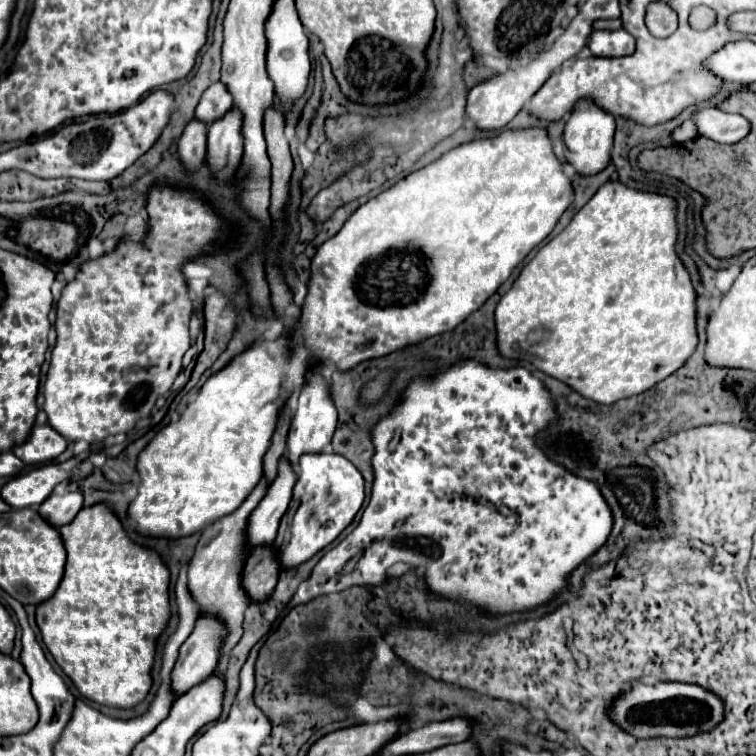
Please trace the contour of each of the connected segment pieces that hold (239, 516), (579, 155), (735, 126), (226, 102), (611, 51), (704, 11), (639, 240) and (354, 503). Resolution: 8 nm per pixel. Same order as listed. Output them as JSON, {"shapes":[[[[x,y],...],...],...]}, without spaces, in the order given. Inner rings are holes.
{"shapes":[[[[261,479],[259,485],[247,495],[247,499],[241,503],[239,509],[235,509],[231,515],[225,515],[223,519],[219,519],[215,523],[207,525],[197,543],[195,555],[189,561],[187,587],[189,587],[193,601],[199,607],[199,613],[213,615],[215,619],[219,619],[223,623],[223,627],[227,631],[223,637],[221,651],[219,651],[219,663],[215,667],[215,675],[219,675],[219,677],[225,675],[231,651],[243,635],[243,611],[249,605],[247,595],[243,595],[243,591],[239,587],[239,569],[245,563],[245,529],[247,529],[245,523],[247,523],[251,509],[257,507],[257,503],[263,499],[265,491],[267,491],[267,483],[263,483],[263,479]],[[217,611],[223,611],[223,617]]],[[[581,101],[575,111],[571,113],[565,131],[563,131],[563,151],[569,165],[583,177],[591,177],[601,173],[611,161],[611,147],[613,147],[613,133],[615,133],[615,117],[605,113],[603,109],[595,107],[591,101]]],[[[703,107],[693,113],[699,135],[717,143],[737,143],[749,133],[749,123],[741,115],[723,113],[717,107]]],[[[217,81],[201,95],[195,117],[203,117],[207,123],[213,123],[221,115],[225,115],[229,111],[229,107],[233,107],[233,97],[231,97],[229,89],[225,87],[225,83]]],[[[593,31],[589,49],[597,57],[623,57],[635,51],[635,39],[625,31]]],[[[705,6],[694,8],[689,16],[689,23],[693,29],[706,30],[716,21],[716,13]]],[[[617,173],[609,177],[605,185],[599,187],[599,191],[591,197],[591,201],[581,207],[571,223],[547,245],[543,245],[537,255],[521,269],[519,277],[511,285],[511,289],[501,297],[495,309],[495,331],[497,331],[497,351],[501,357],[509,359],[525,359],[533,363],[539,371],[545,375],[563,381],[573,391],[577,391],[581,397],[591,399],[599,405],[613,405],[619,399],[639,395],[671,373],[675,373],[695,351],[697,347],[697,331],[695,331],[695,301],[696,293],[691,285],[690,275],[683,267],[681,259],[675,253],[675,241],[677,241],[677,225],[675,225],[675,201],[667,195],[655,195],[647,191],[635,191],[619,183]]],[[[303,455],[299,461],[299,469],[301,473],[297,475],[291,503],[281,519],[279,533],[275,539],[275,557],[279,561],[281,571],[299,567],[323,547],[333,543],[339,533],[353,521],[365,499],[361,473],[341,455]]]]}

